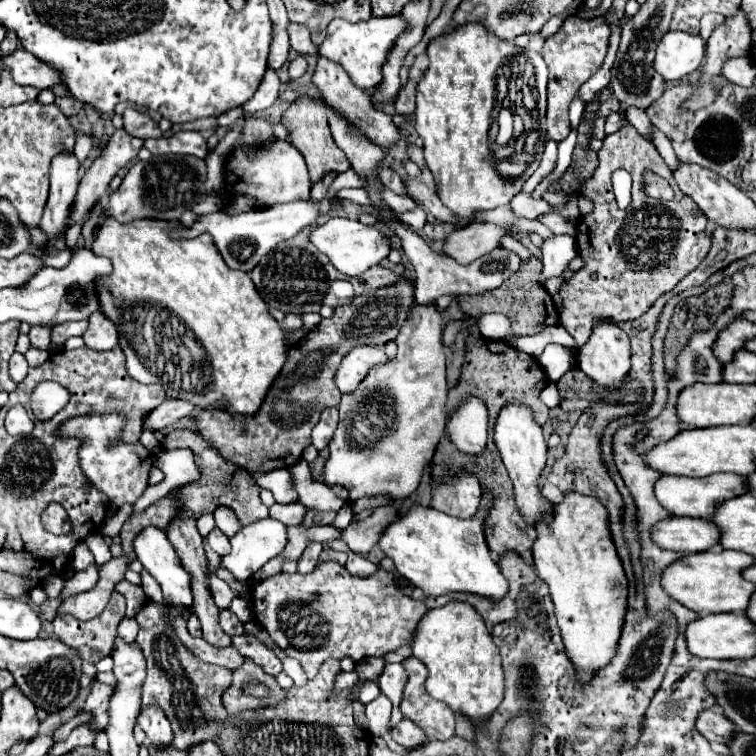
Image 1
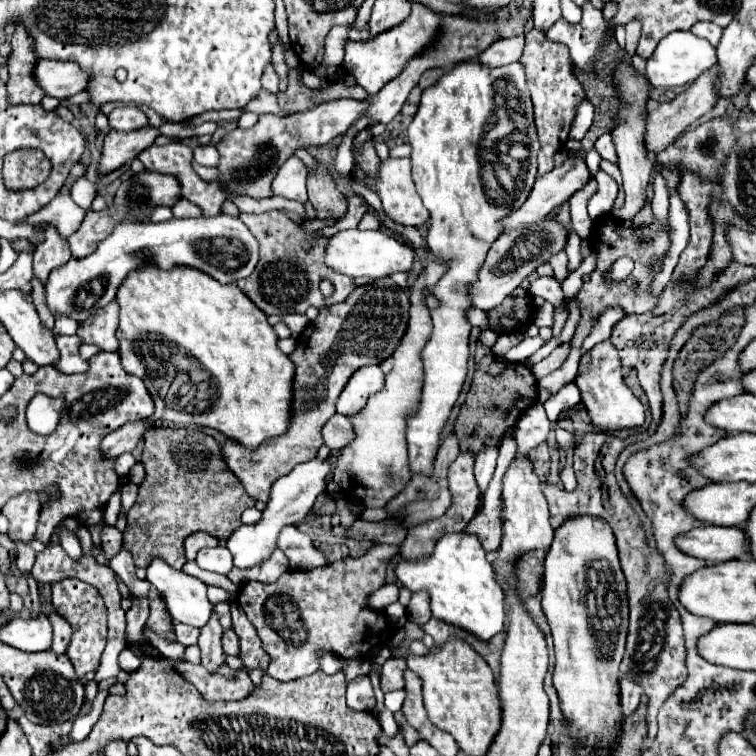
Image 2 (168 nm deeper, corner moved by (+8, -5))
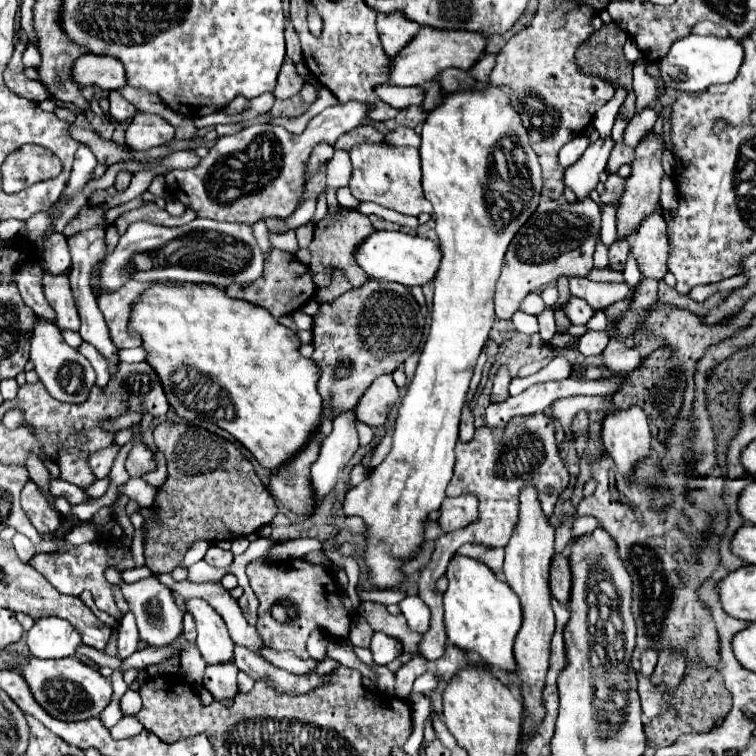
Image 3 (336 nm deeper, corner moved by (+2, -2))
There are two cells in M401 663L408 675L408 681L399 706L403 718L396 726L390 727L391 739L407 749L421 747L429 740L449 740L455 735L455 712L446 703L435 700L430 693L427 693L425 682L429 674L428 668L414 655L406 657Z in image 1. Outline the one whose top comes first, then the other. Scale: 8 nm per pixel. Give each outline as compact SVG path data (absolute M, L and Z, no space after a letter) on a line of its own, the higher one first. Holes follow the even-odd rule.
M414 655L401 663L408 675L399 706L401 715L418 725L428 740L449 740L455 735L455 712L427 693L428 668Z
M402 718L396 726L390 727L389 735L393 741L407 749L421 747L429 742L422 729L407 718Z

